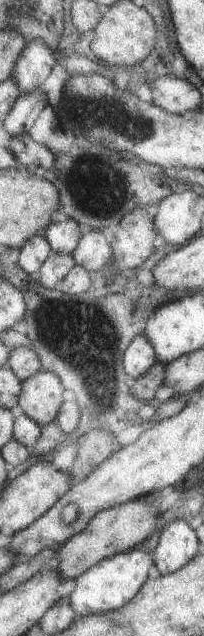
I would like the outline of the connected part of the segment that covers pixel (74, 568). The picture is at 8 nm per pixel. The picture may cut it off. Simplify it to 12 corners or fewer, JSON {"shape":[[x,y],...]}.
{"shape":[[149,494],[95,513],[57,548],[70,582],[160,524]]}

